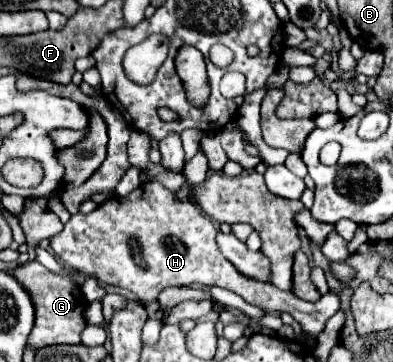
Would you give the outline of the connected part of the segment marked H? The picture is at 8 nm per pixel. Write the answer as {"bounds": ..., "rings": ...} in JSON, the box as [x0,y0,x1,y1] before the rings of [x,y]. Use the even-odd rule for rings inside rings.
{"bounds":[50,180,340,338],"rings":[[[150,180],[140,184],[130,196],[110,198],[92,214],[76,214],[64,224],[64,230],[50,236],[50,248],[70,268],[94,274],[100,282],[116,284],[134,292],[140,302],[152,302],[166,286],[182,286],[200,282],[236,292],[248,304],[266,312],[288,312],[302,324],[302,330],[316,338],[326,320],[338,312],[340,300],[336,294],[326,294],[318,302],[306,302],[292,292],[278,290],[270,282],[256,282],[240,274],[218,250],[216,228],[198,206],[182,202],[162,182]]]}

